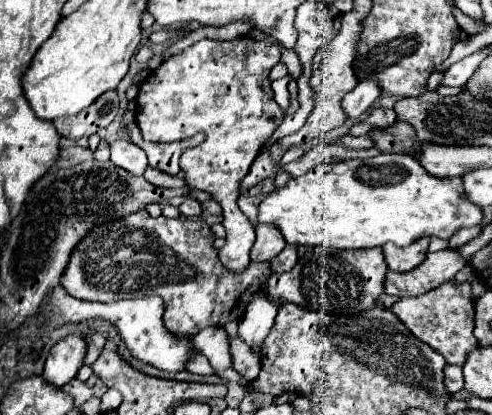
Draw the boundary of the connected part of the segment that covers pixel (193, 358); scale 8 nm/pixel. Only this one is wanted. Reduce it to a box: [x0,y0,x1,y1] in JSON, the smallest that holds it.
[186,351,214,375]

